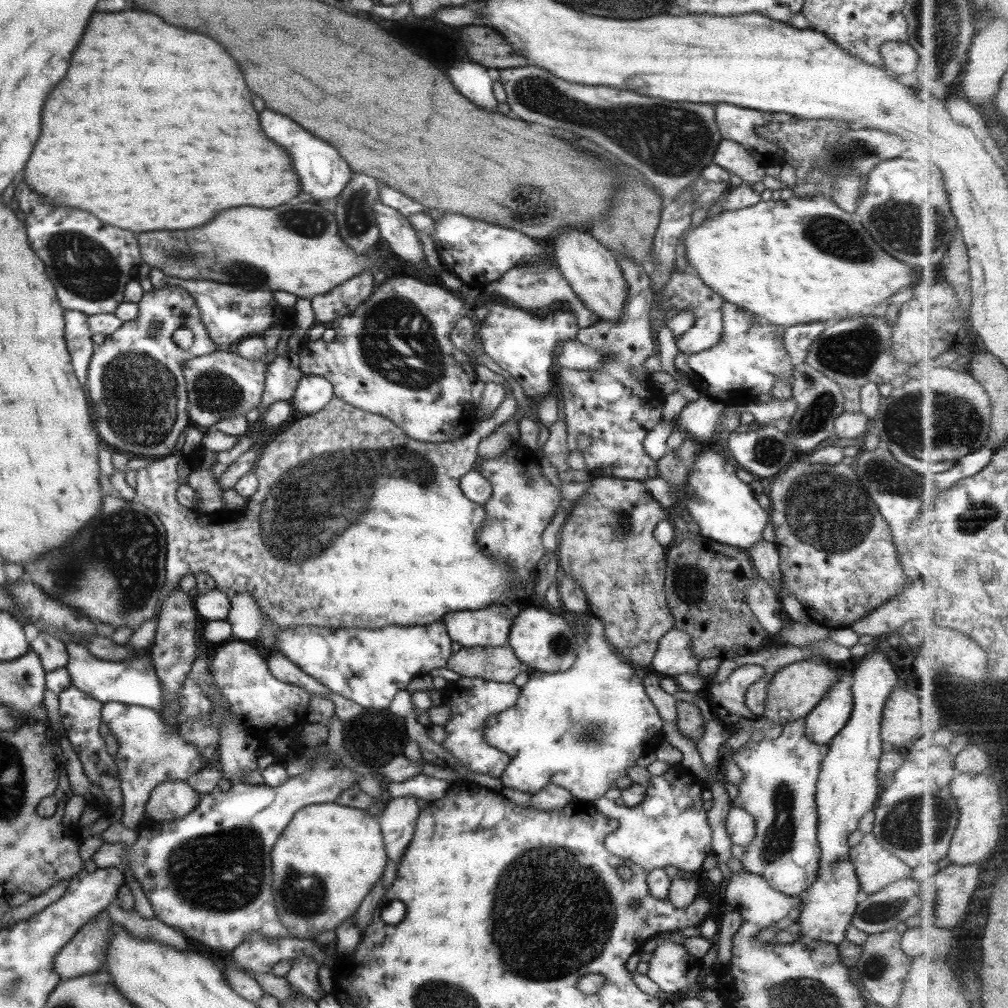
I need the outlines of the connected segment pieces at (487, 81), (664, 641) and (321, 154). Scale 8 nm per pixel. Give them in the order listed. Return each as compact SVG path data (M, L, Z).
M461 62L461 64L455 64L453 68L449 68L447 76L459 94L463 94L473 104L477 104L485 110L493 110L495 98L491 92L494 81L492 73L480 64Z
M671 628L657 640L657 648L650 662L653 670L665 677L678 674L699 674L699 658L691 654L690 637Z
M263 110L259 114L259 122L261 122L261 130L269 136L269 140L273 140L275 144L279 144L281 148L285 148L289 152L289 156L293 160L293 168L301 182L300 188L305 194L309 194L309 199L318 204L327 202L327 200L335 198L351 180L351 170L347 168L343 158L339 160L339 154L329 144L315 140L311 134L301 130L301 126L297 126L287 116L275 114L271 110Z

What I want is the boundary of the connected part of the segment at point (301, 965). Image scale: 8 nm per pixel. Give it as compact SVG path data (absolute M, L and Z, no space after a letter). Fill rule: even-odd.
M299 956L294 959L291 969L284 978L295 991L306 995L312 1002L317 1003L326 996L326 993L323 988L320 988L318 982L318 966L310 958L311 956Z

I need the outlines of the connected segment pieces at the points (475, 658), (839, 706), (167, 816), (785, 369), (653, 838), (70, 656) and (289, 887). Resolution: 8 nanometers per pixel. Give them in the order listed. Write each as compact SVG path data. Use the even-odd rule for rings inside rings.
M508 644L498 647L461 647L459 652L451 653L444 667L453 670L460 677L477 677L500 683L511 683L525 670Z
M837 682L825 692L805 718L805 736L813 744L829 744L829 741L845 726L853 706L849 682Z
M165 781L151 790L144 804L144 821L171 821L185 816L199 802L198 791L186 781Z
M724 301L719 342L693 355L678 353L673 359L675 369L690 375L704 396L743 408L759 394L769 394L775 380L791 382L790 356L784 349L781 332L776 333L778 327Z
M673 764L665 773L650 775L643 800L632 807L618 806L611 797L596 798L592 804L603 816L615 819L618 827L604 840L605 850L617 858L627 858L645 872L675 866L683 872L696 873L709 854L711 829L706 821L701 792L705 785L681 764Z
M64 641L67 653L65 669L71 685L100 703L119 703L150 708L159 713L163 706L163 689L155 675L149 654L131 657L124 661L105 661L93 656L79 642Z
M334 802L310 804L293 813L272 846L270 860L273 870L271 892L277 918L289 930L289 937L299 940L309 940L315 934L334 930L351 916L369 888L379 882L387 862L377 815Z

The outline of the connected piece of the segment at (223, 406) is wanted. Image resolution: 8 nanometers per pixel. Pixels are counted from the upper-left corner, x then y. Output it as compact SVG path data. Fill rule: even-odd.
M219 349L211 354L183 361L181 372L186 382L186 412L191 425L200 429L213 428L213 424L223 418L245 416L249 410L257 408L263 394L263 374L268 363L265 357L250 361L233 350Z

